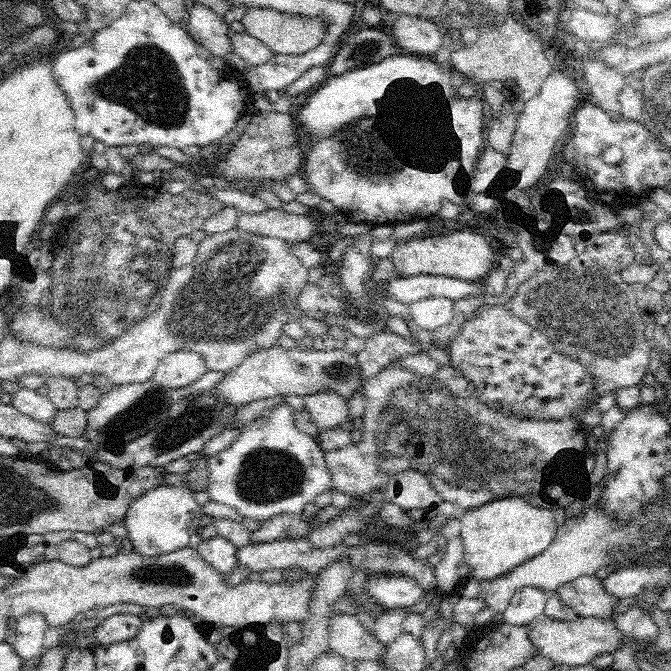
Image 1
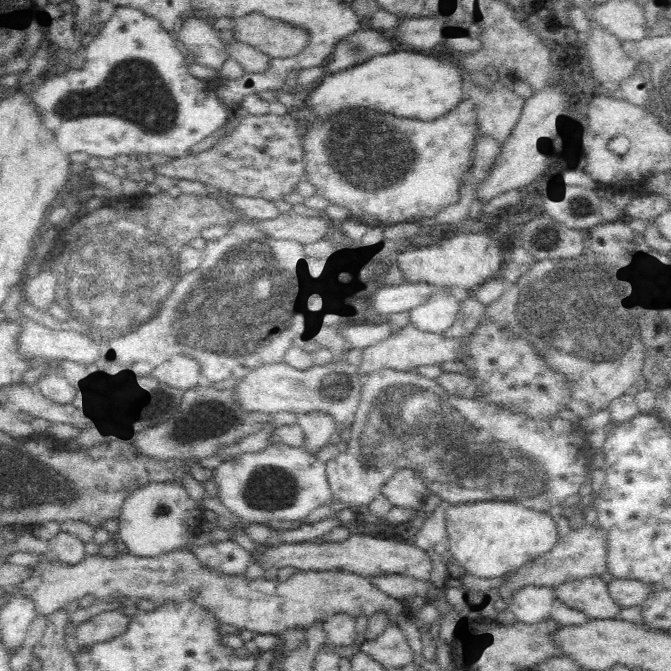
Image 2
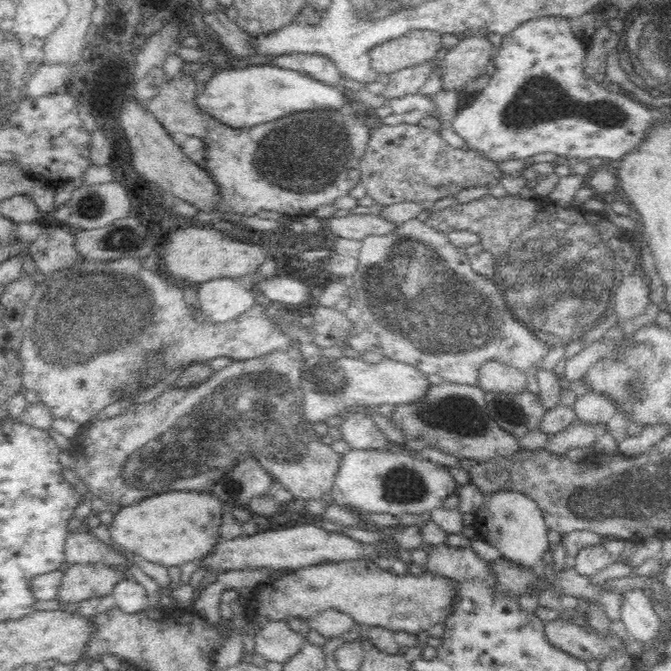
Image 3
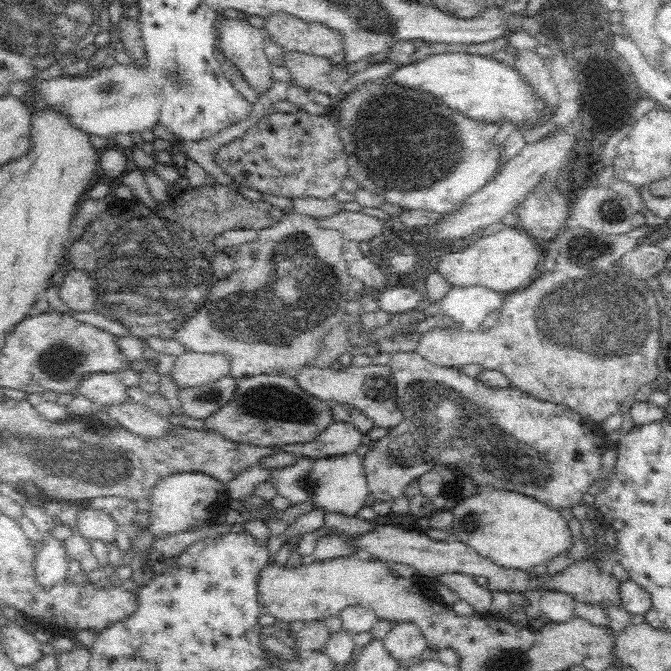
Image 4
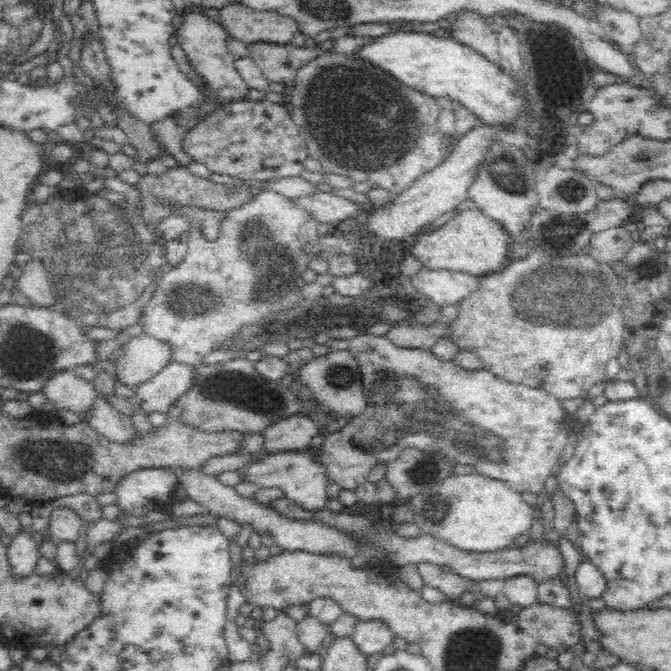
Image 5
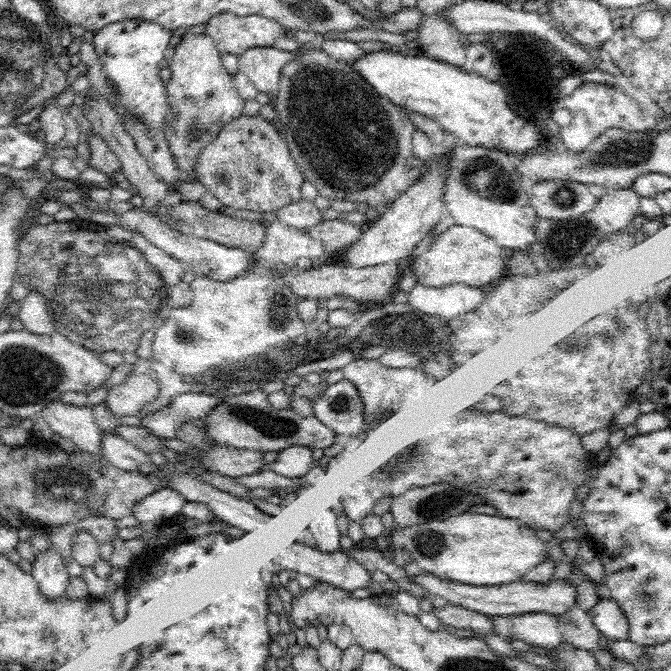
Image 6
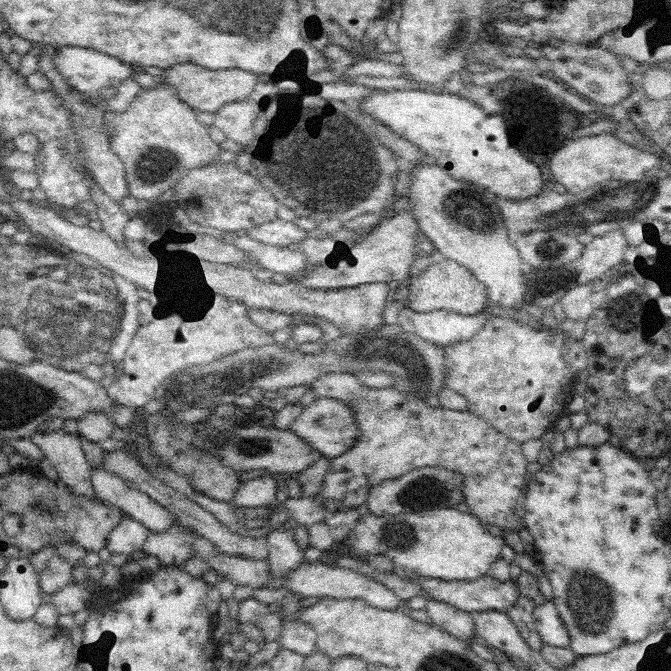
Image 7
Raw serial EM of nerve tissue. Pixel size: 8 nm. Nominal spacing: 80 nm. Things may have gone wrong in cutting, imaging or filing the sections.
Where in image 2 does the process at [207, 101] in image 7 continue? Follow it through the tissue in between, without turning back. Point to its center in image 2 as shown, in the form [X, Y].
[279, 40]

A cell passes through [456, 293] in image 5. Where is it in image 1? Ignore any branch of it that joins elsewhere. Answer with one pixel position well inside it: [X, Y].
[430, 314]

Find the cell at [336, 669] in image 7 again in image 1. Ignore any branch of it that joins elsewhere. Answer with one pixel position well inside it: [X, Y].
[407, 655]

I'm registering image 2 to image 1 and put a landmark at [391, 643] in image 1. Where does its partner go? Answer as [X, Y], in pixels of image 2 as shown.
[385, 632]

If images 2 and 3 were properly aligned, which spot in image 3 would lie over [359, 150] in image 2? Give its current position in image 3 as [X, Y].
[312, 156]

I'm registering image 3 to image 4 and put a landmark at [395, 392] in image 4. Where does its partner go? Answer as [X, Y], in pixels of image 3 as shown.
[300, 386]

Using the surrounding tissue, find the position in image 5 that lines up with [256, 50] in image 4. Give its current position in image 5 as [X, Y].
[215, 39]

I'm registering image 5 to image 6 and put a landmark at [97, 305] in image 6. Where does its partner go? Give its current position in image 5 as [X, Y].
[97, 278]

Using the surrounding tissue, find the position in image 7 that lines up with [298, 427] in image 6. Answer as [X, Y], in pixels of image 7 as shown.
[265, 447]

